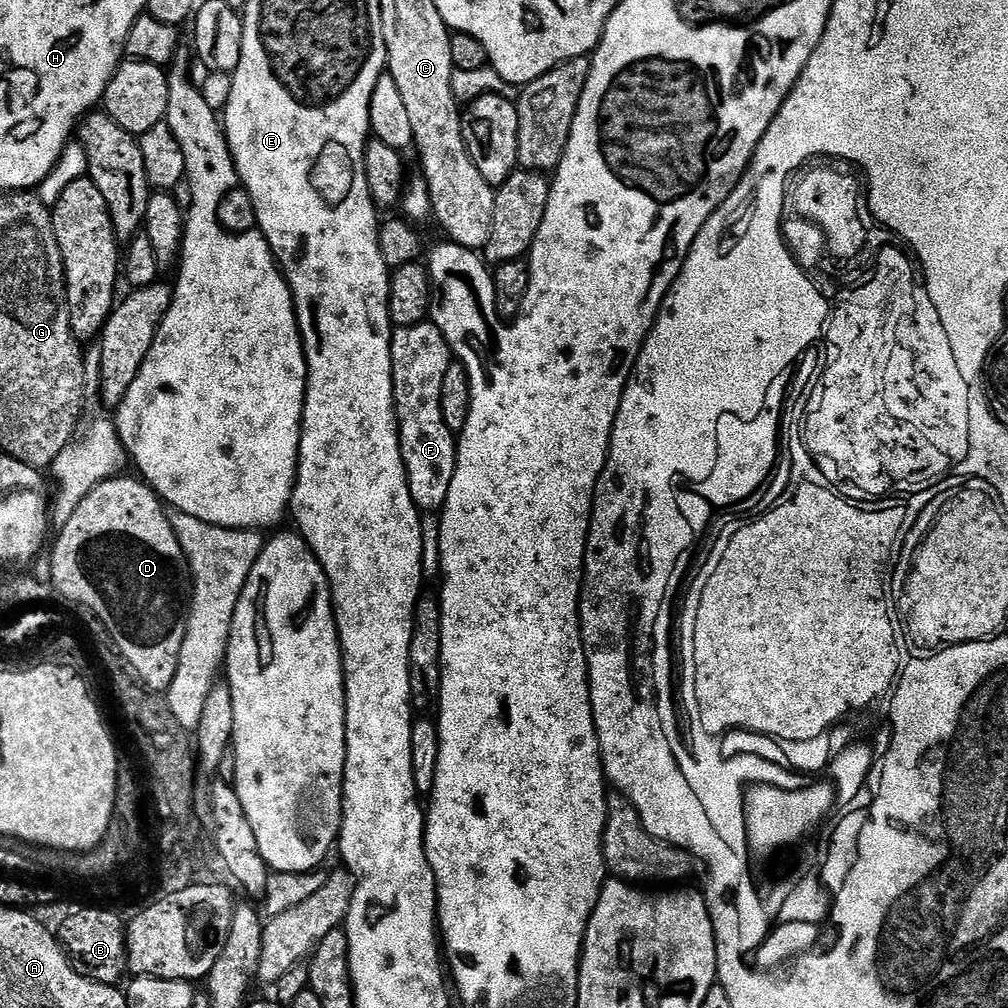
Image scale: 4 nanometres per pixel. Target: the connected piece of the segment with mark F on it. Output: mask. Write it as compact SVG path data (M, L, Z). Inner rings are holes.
M431 322L396 328L392 333L392 377L394 378L394 402L396 403L396 421L400 424L400 449L408 475L410 494L417 508L424 514L436 514L443 509L450 494L450 482L454 482L456 469L457 433L446 426L442 418L442 378L454 362L452 351L448 349L446 338L439 326Z

